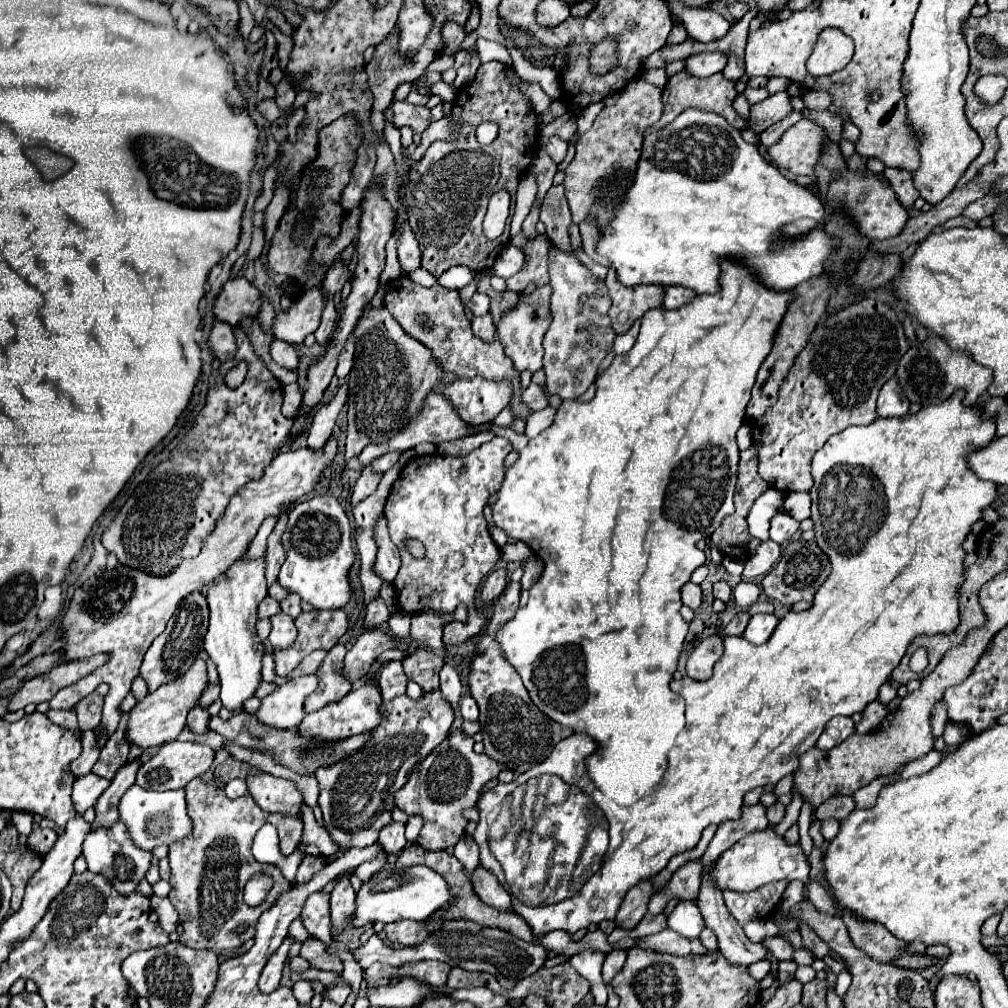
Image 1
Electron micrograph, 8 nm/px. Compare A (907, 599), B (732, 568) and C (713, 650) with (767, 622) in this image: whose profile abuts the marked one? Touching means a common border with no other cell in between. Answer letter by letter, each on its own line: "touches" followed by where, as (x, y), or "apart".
A: touches (763, 642)
B: apart
C: apart

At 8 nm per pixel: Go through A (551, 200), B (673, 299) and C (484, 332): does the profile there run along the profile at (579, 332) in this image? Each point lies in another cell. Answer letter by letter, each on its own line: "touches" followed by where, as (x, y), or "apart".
A: touches (564, 250)
B: apart
C: apart

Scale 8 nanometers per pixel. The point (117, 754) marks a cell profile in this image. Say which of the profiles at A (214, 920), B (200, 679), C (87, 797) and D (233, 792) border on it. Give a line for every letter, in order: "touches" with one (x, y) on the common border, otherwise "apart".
A: apart
B: touches (126, 730)
C: touches (100, 776)
D: apart

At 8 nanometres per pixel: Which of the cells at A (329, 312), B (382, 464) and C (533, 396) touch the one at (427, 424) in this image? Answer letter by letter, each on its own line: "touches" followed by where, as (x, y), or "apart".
A: apart
B: touches (385, 454)
C: apart

